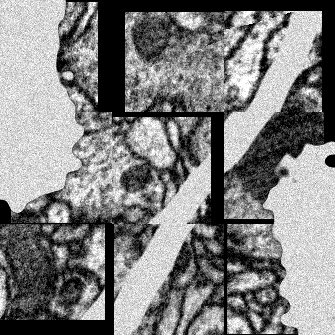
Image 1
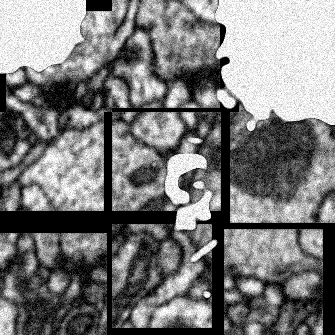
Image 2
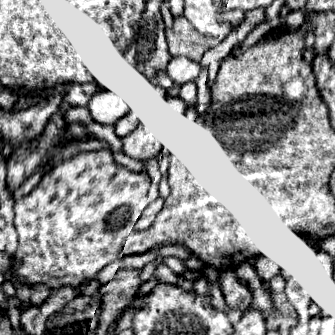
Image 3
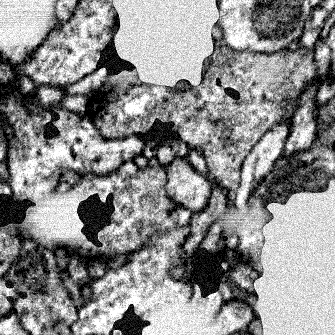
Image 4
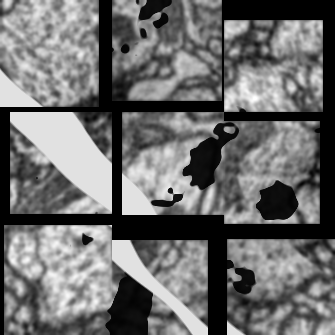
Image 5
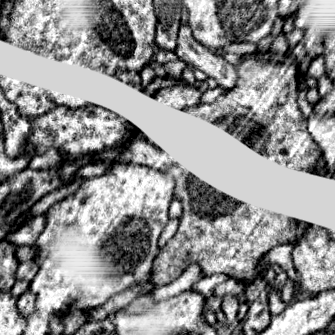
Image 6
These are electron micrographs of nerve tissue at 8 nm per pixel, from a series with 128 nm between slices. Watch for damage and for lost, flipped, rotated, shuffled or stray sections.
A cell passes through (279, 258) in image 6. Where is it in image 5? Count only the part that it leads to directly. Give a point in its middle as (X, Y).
(324, 252)

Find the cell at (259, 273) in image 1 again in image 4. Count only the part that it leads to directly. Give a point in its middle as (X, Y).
(235, 317)

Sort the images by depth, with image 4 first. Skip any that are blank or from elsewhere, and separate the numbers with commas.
4, 1, 2, 3, 5, 6

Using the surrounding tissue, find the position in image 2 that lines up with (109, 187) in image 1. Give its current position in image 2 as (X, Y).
(96, 190)

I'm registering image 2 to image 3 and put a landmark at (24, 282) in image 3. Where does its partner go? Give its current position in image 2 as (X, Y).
(46, 275)

